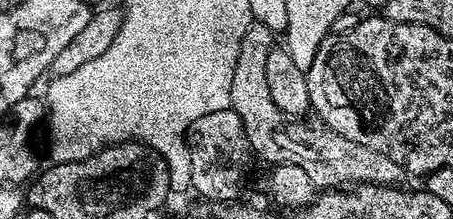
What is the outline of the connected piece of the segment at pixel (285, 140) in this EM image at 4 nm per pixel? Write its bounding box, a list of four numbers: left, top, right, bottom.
[231,20,401,188]

